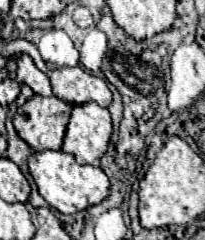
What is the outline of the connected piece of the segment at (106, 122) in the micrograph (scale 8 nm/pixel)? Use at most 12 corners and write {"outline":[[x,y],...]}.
{"outline":[[98,103],[74,105],[62,151],[96,165],[112,135]]}

